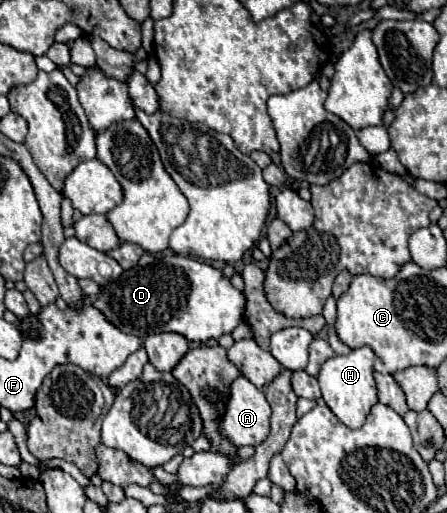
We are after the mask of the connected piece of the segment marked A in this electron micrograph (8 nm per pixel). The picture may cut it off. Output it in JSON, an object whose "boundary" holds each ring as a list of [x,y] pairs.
{"boundary":[[[243,375],[231,385],[227,413],[221,421],[221,431],[237,445],[261,445],[271,431],[271,405],[261,389],[257,389]]]}

